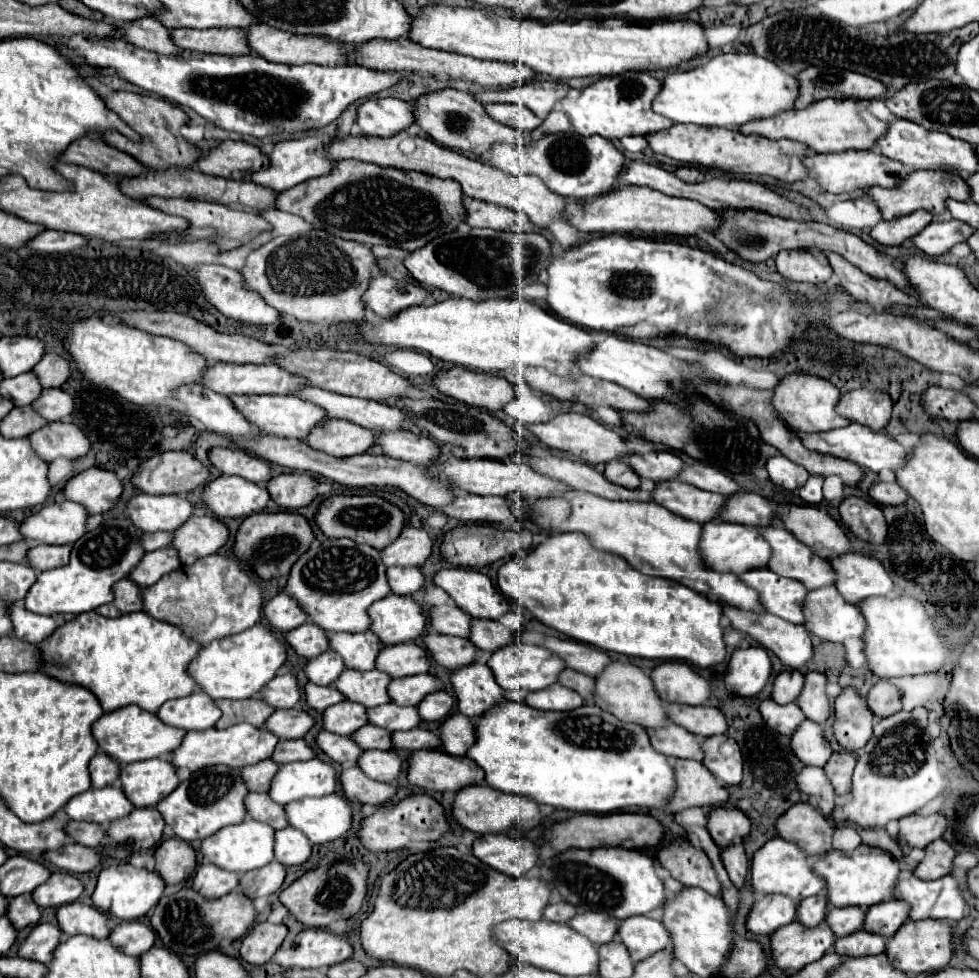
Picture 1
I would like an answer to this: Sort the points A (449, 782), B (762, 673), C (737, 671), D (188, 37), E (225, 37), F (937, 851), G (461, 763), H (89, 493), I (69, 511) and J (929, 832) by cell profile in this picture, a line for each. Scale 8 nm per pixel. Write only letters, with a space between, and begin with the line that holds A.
A G
B C
D E
F
H
I
J

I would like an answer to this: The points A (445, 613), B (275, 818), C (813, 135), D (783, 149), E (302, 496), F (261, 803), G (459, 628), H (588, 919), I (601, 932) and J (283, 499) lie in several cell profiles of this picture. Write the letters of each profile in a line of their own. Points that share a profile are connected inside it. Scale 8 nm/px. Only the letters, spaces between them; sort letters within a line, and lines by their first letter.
A G
B F
C
D
E J
H I

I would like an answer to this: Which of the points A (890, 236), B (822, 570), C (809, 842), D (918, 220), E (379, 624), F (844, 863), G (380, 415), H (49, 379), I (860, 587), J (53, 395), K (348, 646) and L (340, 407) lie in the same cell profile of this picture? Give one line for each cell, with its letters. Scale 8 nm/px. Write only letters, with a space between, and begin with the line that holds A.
A D
B
C
E
F
G L
H
I
J
K

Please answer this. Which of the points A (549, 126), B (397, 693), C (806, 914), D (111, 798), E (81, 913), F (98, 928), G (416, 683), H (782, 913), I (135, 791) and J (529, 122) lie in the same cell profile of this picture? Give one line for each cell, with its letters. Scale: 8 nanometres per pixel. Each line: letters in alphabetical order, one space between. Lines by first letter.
A
B G
C
D
E F
H
I
J

